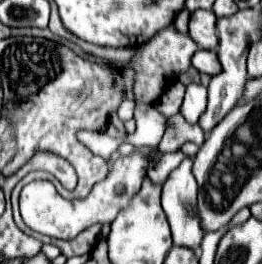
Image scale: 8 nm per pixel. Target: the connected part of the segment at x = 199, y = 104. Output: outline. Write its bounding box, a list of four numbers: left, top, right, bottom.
[181,85,207,123]

